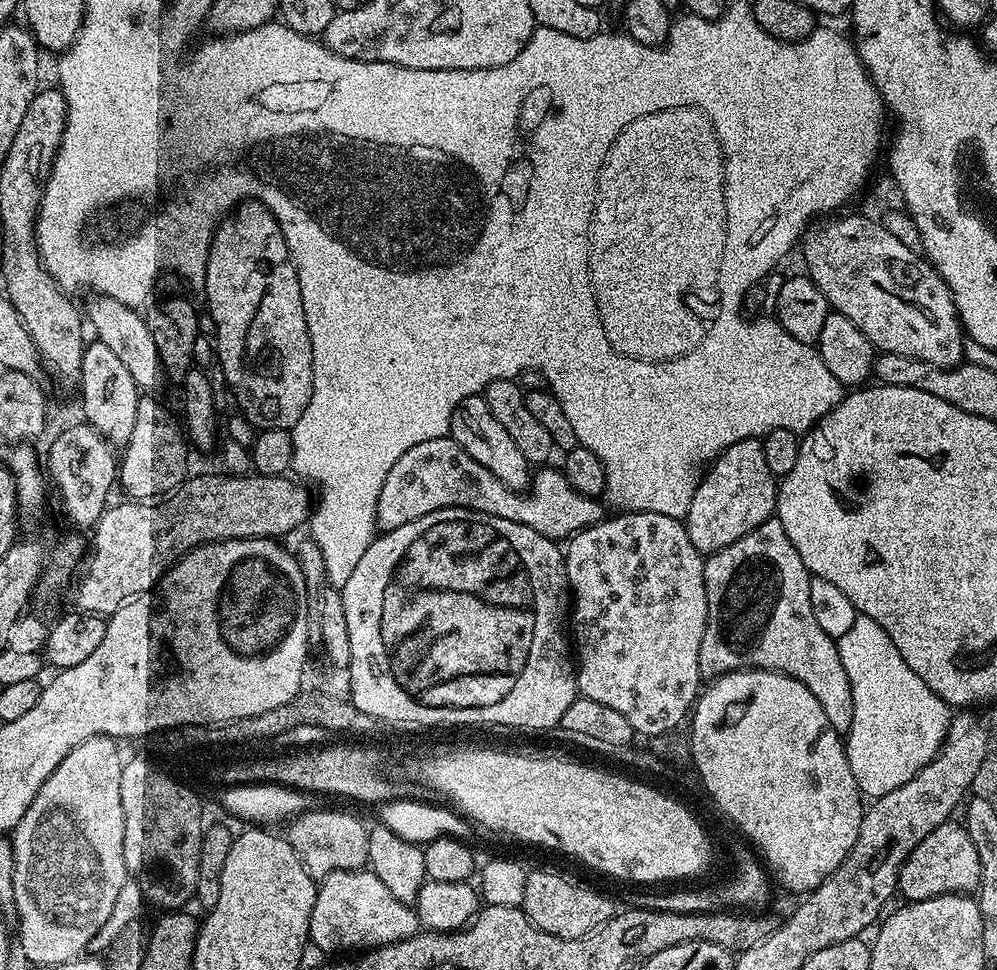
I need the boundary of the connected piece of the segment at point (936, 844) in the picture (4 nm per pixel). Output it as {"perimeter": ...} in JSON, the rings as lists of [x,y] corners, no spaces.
{"perimeter":[[[949,822],[938,826],[906,858],[900,871],[899,895],[908,902],[929,900],[935,896],[949,894],[972,894],[980,886],[980,864],[978,852],[965,825],[958,822]]]}

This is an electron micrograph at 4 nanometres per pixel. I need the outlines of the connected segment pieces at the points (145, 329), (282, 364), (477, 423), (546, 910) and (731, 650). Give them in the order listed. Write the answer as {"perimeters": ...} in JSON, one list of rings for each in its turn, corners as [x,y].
{"perimeters":[[[[93,295],[93,300],[86,308],[86,320],[96,333],[95,339],[101,340],[117,358],[126,366],[130,378],[145,393],[152,394],[160,383],[165,383],[164,370],[160,366],[158,358],[158,346],[154,346],[154,338],[150,334],[150,326],[147,319],[137,309],[128,308],[122,302],[118,302],[109,296]]],[[[241,203],[217,224],[208,251],[202,295],[208,299],[208,312],[216,327],[214,352],[218,357],[218,368],[220,364],[225,382],[236,395],[236,404],[240,407],[237,409],[253,429],[292,429],[310,402],[314,382],[312,347],[306,314],[302,310],[302,290],[298,290],[298,274],[286,238],[265,204]]],[[[483,395],[467,396],[462,398],[462,402],[458,402],[452,415],[450,435],[458,442],[458,446],[466,450],[466,454],[470,454],[470,458],[474,458],[474,462],[486,466],[486,470],[490,470],[494,478],[510,486],[510,490],[521,493],[529,487],[529,462],[522,458],[522,450],[518,450],[518,445],[510,439],[510,433],[500,425],[498,418],[490,414],[490,406],[486,406]]],[[[529,871],[525,878],[522,907],[534,926],[558,938],[582,938],[614,915],[610,897],[603,896],[598,889],[591,888],[572,876],[563,876],[560,872]]],[[[775,518],[762,522],[750,534],[738,538],[730,546],[711,553],[704,561],[706,582],[706,634],[702,634],[702,650],[698,650],[698,666],[701,677],[724,676],[741,668],[770,668],[781,672],[806,686],[814,698],[818,698],[830,726],[838,733],[847,733],[854,718],[854,698],[850,694],[850,678],[838,658],[836,640],[818,626],[814,610],[810,607],[810,582],[812,576],[802,562],[798,550],[786,538],[782,522]]]]}

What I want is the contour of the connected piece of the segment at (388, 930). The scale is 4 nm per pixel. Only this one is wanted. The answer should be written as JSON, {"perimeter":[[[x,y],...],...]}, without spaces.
{"perimeter":[[[336,869],[321,879],[311,911],[309,939],[326,954],[340,950],[367,950],[415,936],[420,923],[415,909],[391,894],[375,872],[363,869]]]}

